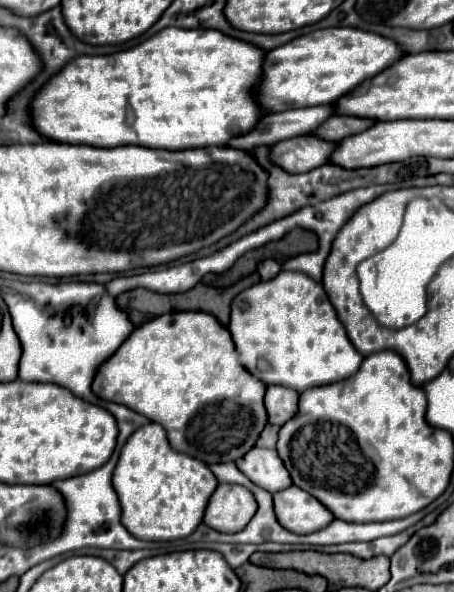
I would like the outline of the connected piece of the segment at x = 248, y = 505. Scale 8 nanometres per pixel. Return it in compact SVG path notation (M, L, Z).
M218 484L210 496L204 524L218 532L238 532L256 514L256 500L250 490L238 484Z

